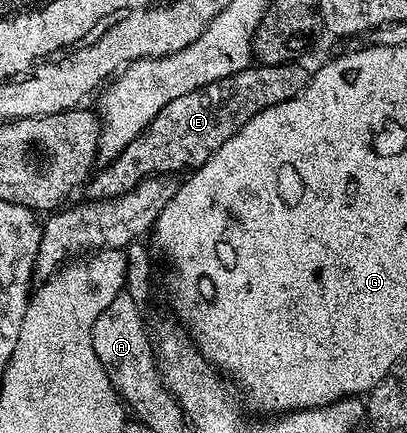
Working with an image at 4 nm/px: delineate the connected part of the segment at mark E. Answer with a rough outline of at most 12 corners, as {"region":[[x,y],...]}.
{"region":[[256,63],[179,96],[87,182],[94,201],[199,169],[309,70]]}

